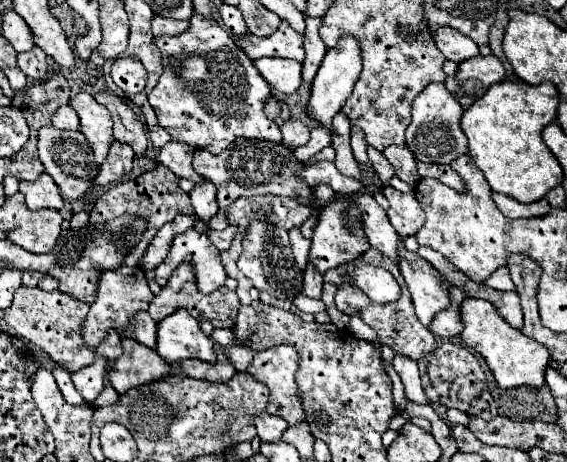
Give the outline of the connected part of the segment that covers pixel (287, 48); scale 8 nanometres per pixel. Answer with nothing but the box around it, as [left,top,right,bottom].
[234,21,304,61]

